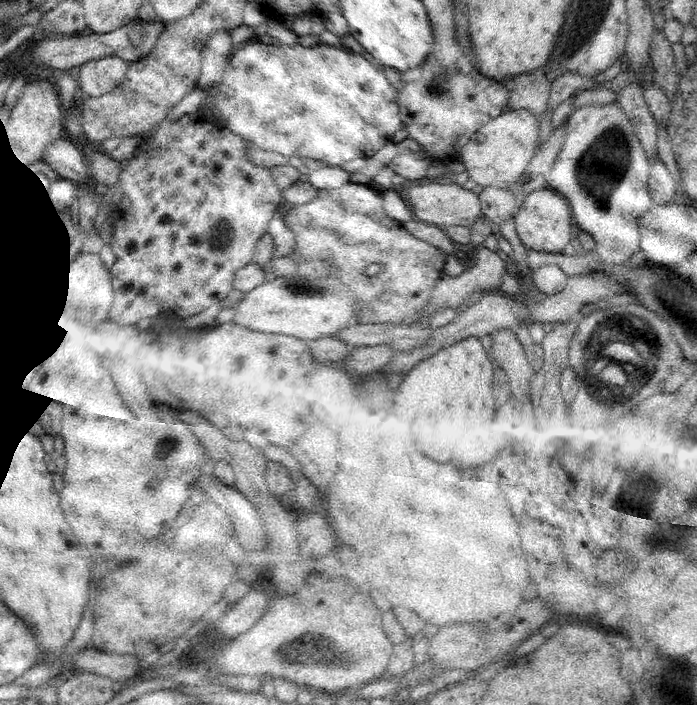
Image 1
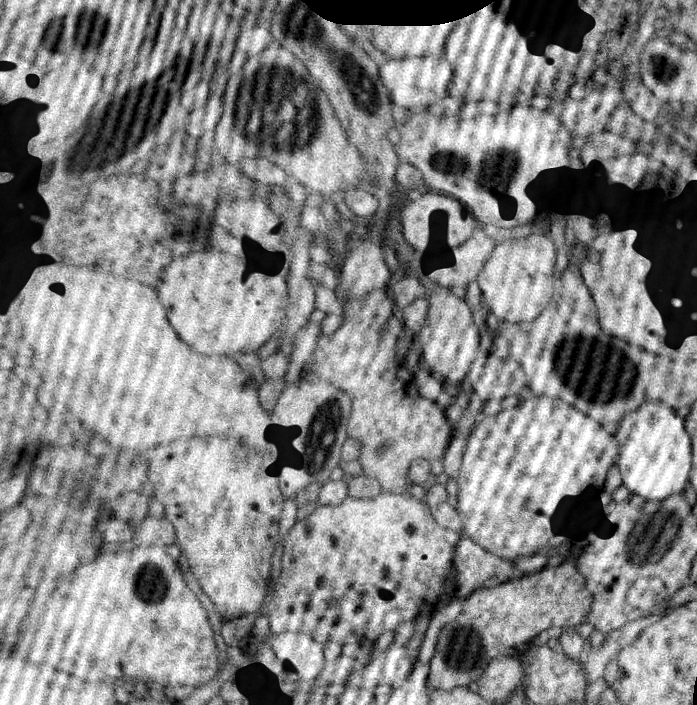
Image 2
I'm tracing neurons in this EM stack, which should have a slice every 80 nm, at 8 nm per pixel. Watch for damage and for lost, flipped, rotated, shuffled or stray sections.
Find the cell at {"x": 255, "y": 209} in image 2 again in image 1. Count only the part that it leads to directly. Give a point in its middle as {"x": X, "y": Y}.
{"x": 505, "y": 347}

